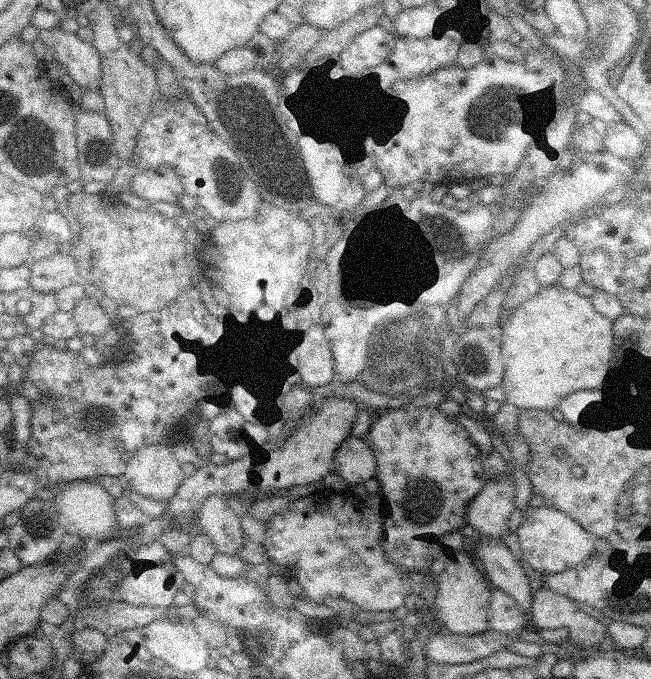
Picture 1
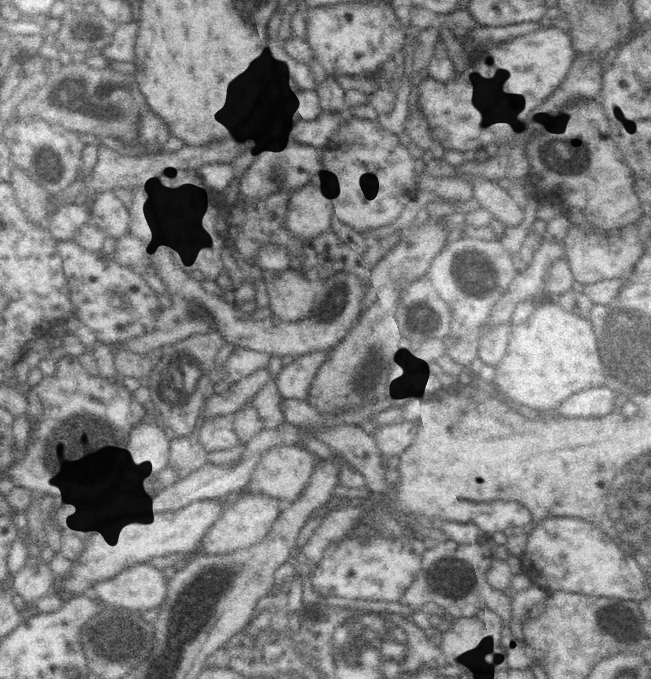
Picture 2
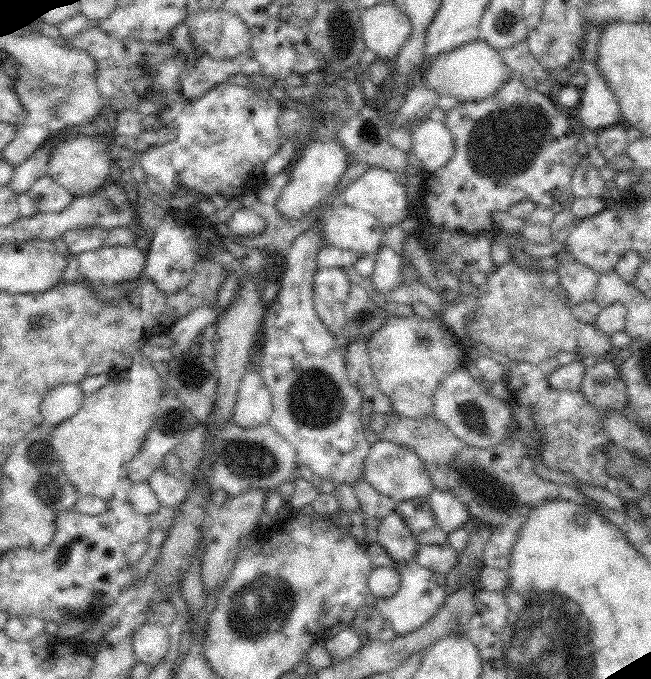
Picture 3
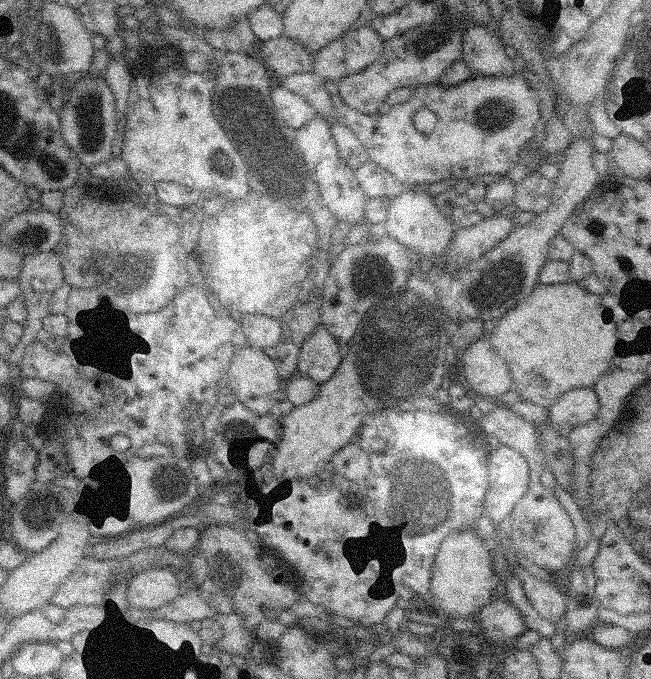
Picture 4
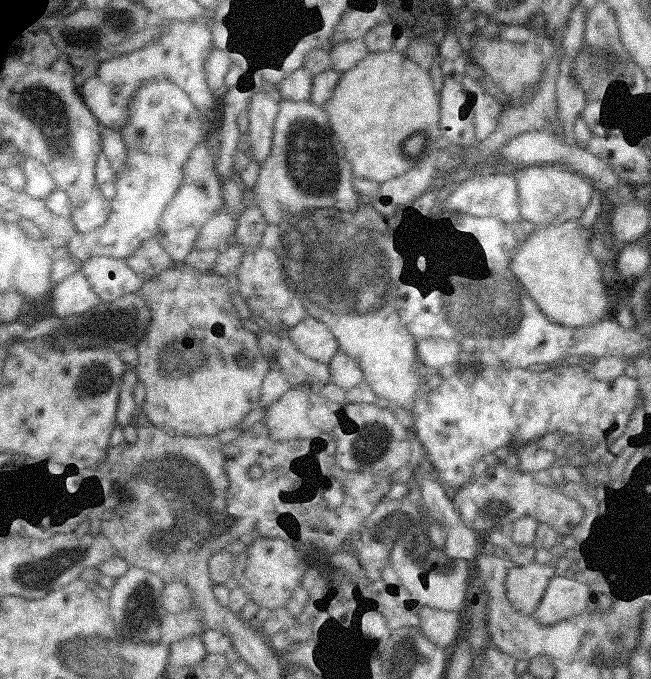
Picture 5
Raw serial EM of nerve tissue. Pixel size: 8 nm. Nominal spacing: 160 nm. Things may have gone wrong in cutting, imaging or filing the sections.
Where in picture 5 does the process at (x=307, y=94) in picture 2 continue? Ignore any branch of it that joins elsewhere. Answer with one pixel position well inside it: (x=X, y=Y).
(x=73, y=295)

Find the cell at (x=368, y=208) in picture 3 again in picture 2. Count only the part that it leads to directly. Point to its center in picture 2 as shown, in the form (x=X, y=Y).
(x=218, y=434)

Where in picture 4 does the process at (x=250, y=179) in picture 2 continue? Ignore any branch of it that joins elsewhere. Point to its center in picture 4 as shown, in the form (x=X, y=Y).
(x=419, y=57)

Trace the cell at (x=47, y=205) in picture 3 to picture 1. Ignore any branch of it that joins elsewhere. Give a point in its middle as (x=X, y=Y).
(x=505, y=615)

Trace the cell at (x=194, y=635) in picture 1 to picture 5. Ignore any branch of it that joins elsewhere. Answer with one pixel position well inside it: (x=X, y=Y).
(x=567, y=595)

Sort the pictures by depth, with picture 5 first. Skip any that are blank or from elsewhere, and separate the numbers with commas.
5, 4, 1, 3, 2

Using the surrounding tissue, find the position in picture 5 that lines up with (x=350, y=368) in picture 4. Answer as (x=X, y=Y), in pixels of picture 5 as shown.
(x=344, y=321)

